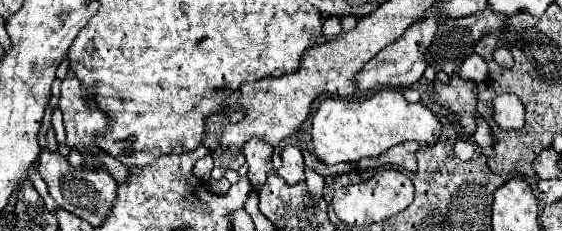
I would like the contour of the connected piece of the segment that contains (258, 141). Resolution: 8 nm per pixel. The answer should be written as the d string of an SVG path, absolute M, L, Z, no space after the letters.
M253 136L249 142L245 142L243 154L249 166L249 172L247 172L249 180L253 182L253 186L263 184L267 180L267 172L271 170L273 146L269 142L263 142L261 136Z

